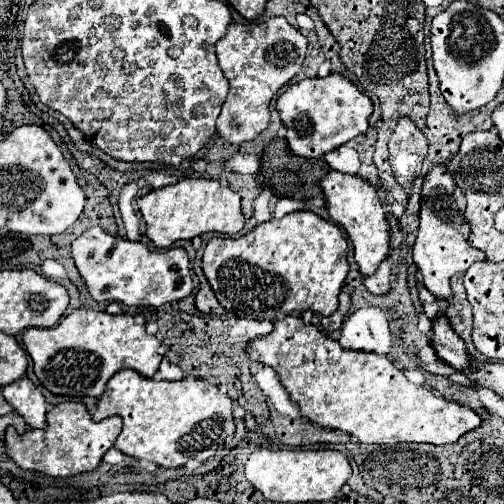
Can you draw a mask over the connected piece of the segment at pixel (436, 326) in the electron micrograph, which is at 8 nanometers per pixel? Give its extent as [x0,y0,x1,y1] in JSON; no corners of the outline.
[431,316,469,370]

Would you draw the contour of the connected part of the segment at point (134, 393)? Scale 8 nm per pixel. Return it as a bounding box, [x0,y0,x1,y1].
[93,370,235,468]

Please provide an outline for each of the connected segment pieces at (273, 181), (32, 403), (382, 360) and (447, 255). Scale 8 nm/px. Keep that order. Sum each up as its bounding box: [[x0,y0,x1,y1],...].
[[259,138,331,200],[3,378,47,428],[247,316,481,446],[413,166,485,298]]

